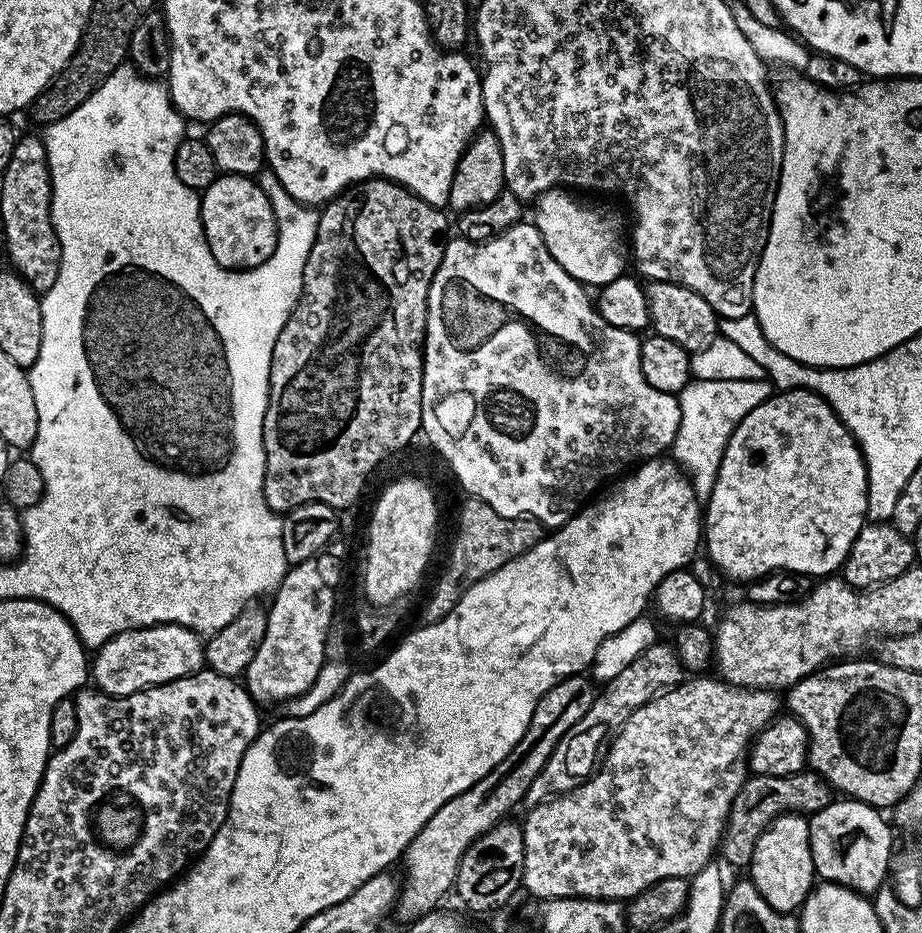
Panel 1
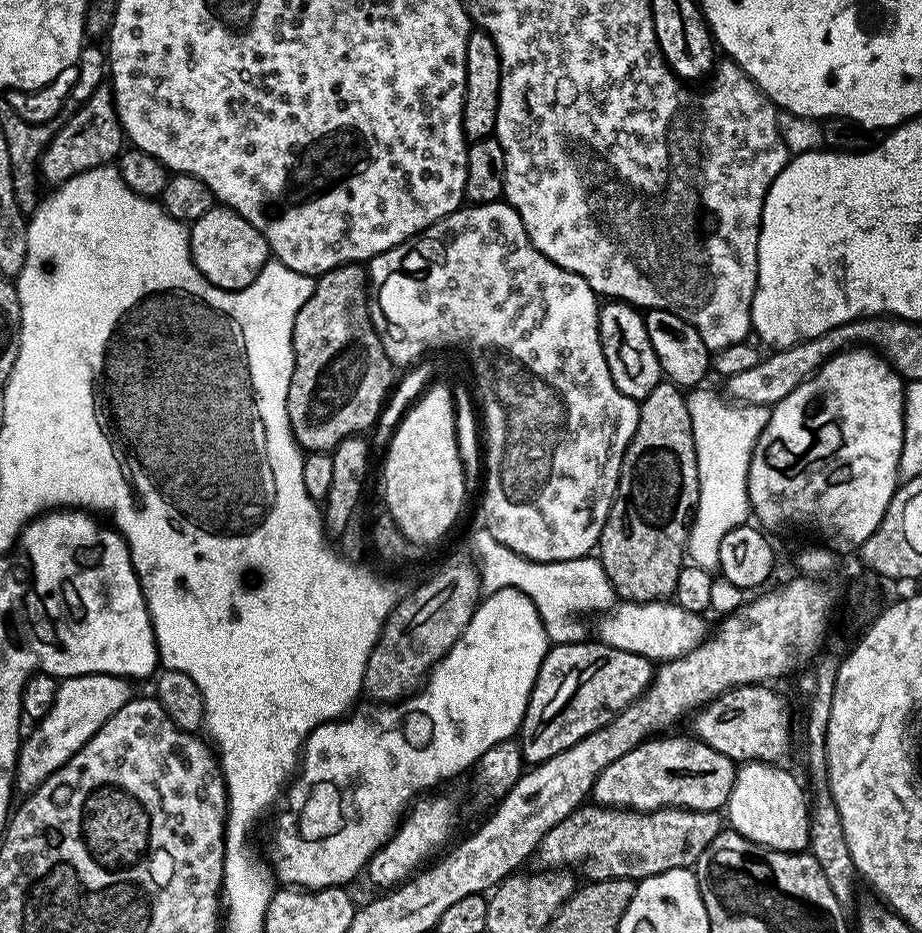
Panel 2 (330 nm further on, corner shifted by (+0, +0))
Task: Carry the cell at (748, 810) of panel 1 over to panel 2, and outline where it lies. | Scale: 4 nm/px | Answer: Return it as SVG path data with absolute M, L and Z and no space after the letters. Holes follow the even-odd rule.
M595 802L585 803L579 808L575 808L573 812L566 818L562 818L562 822L558 822L558 826L554 826L542 838L538 849L538 857L545 869L562 870L566 864L570 864L574 868L581 868L588 875L589 881L594 880L634 880L642 881L650 878L654 874L662 874L666 870L674 870L675 868L692 868L698 862L698 858L702 854L702 850L706 850L706 846L710 846L710 842L714 842L714 838L722 831L722 816L720 812L703 812L702 810L690 810L689 808L660 808L656 812L635 812L633 808L605 808Z

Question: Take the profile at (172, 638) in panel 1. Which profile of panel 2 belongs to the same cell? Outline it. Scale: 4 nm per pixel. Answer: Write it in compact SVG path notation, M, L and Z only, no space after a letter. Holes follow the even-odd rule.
M110 674L70 676L61 679L56 689L54 706L50 706L50 714L46 714L46 718L42 718L33 727L36 729L29 736L27 733L26 739L20 745L20 757L16 759L15 791L20 794L33 792L46 778L50 778L50 774L54 774L54 770L62 767L75 752L82 750L82 746L86 746L86 742L90 742L90 738L94 738L94 734L98 734L102 725L114 714L118 714L118 710L122 710L122 706L126 706L126 702L130 702L134 698L131 686L133 687L125 677Z

